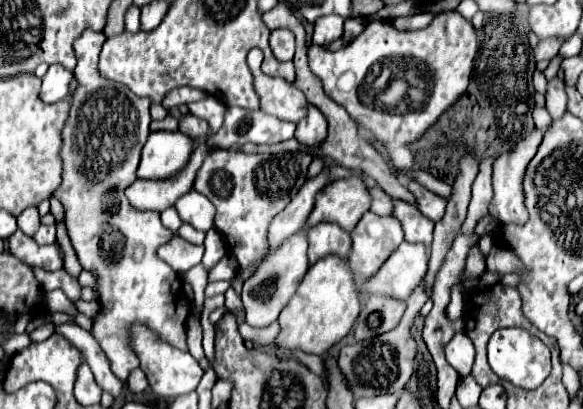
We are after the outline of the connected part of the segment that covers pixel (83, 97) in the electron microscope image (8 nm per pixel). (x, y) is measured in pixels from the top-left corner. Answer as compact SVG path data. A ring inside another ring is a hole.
M86 30L74 42L78 58L74 76L78 78L78 90L70 102L70 116L62 130L60 156L64 172L62 184L54 196L64 206L68 236L82 268L96 276L94 292L98 296L100 312L94 318L92 334L104 350L112 372L126 380L128 374L138 368L138 358L128 346L126 328L130 324L142 322L172 346L186 348L186 320L190 304L184 296L180 276L156 256L156 248L174 238L174 232L164 228L160 222L160 212L174 206L180 196L192 190L194 176L208 154L208 146L200 142L178 176L168 180L136 180L140 150L150 134L150 100L136 96L132 90L108 82L98 74L100 48L102 32ZM98 260L112 260L116 264L110 262L106 266Z

